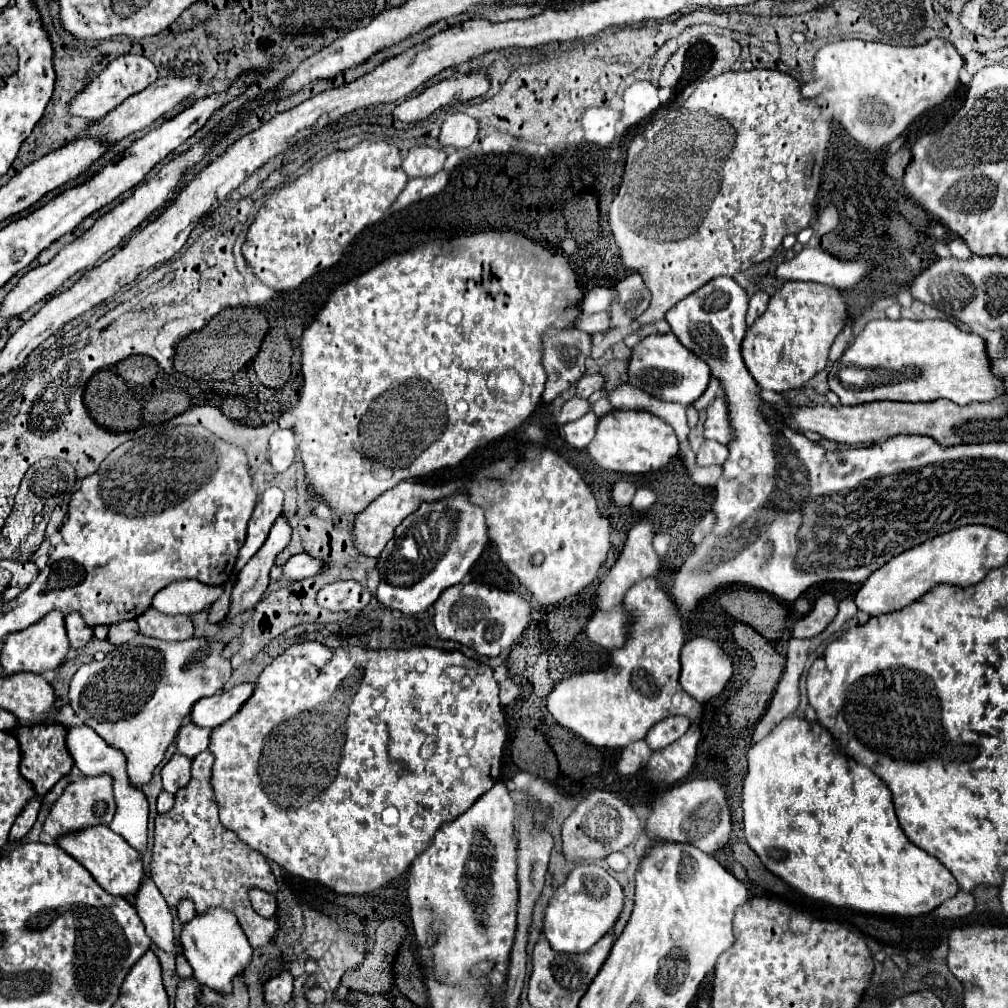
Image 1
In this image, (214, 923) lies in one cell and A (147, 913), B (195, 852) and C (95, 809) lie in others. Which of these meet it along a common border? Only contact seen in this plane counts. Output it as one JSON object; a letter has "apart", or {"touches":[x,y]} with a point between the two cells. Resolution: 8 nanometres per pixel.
{"A":{"touches":[182,946]},"B":{"touches":[237,922]},"C":"apart"}

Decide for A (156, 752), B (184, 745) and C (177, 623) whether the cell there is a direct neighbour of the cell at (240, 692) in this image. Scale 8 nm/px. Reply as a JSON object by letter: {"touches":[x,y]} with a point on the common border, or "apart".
{"A":{"touches":[204,697]},"B":{"touches":[200,727]},"C":"apart"}

